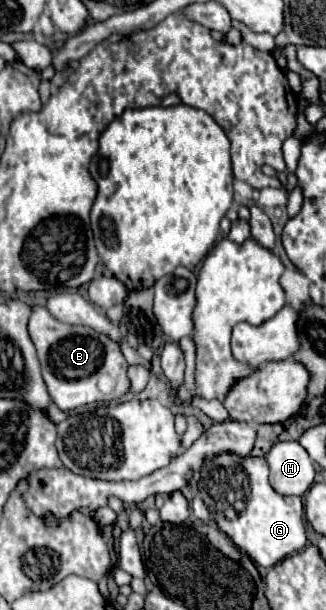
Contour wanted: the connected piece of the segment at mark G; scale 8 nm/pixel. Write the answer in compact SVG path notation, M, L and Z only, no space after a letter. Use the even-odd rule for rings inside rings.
M224 452L206 458L200 468L198 490L216 526L256 564L272 568L286 556L304 550L304 504L300 496L282 496L270 486L268 462L264 456L238 456Z

